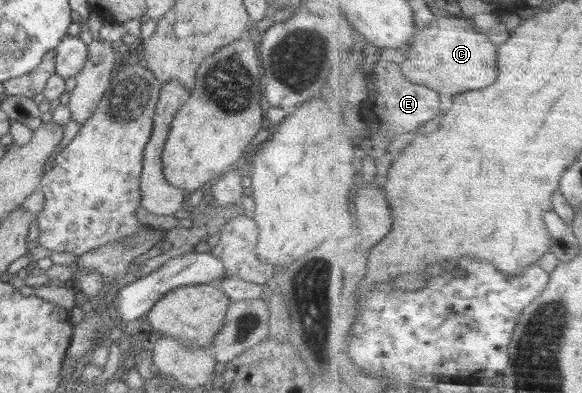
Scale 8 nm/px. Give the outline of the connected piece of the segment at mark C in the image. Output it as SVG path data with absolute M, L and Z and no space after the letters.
M448 16L416 34L408 52L409 60L403 64L403 68L405 76L409 76L409 80L417 80L417 84L425 84L439 92L449 90L451 94L461 94L481 90L497 82L499 50L487 32L481 32L471 18Z

